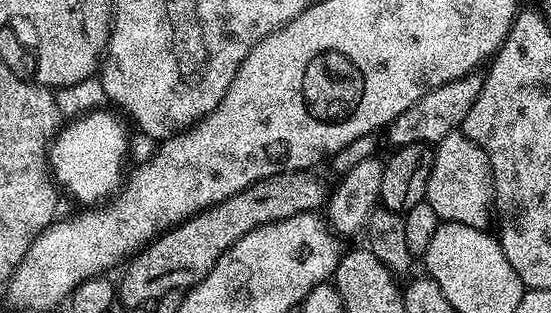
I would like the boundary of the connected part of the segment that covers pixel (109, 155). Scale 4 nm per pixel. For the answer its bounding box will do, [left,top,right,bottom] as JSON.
[50,112,129,204]

